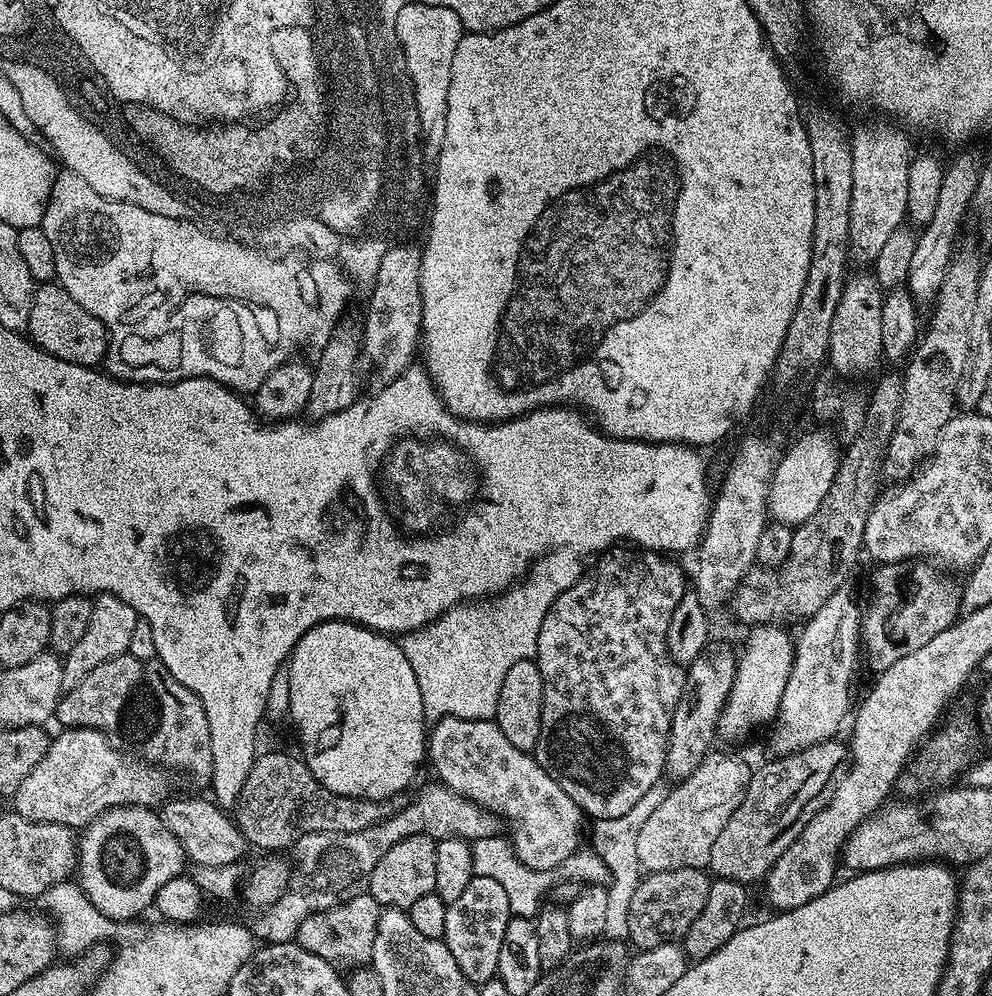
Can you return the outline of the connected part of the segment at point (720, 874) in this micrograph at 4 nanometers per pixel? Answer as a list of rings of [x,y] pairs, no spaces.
[[[836,738],[823,740],[790,756],[772,758],[769,764],[753,771],[738,810],[734,810],[730,822],[726,822],[710,852],[708,868],[713,877],[745,886],[752,886],[755,880],[756,883],[763,881],[778,858],[786,854],[790,842],[794,842],[810,820],[832,800],[850,760],[849,745],[838,741]]]

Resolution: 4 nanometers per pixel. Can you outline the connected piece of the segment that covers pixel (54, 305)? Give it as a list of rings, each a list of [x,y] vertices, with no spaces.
[[[56,282],[41,283],[33,292],[27,335],[43,352],[78,366],[96,368],[99,360],[101,363],[108,354],[110,337],[106,326],[94,318],[90,310],[82,310],[82,306],[78,306],[78,302],[74,302],[74,298]]]

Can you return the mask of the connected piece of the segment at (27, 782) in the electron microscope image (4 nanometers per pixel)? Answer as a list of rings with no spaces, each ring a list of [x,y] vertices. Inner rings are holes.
[[[64,728],[60,730],[57,736],[53,735],[51,737],[46,754],[42,757],[42,762],[38,762],[38,766],[34,766],[34,770],[30,770],[30,774],[26,774],[26,778],[22,778],[22,784],[18,786],[14,797],[14,803],[16,803],[14,804],[14,811],[22,818],[32,820],[35,824],[66,824],[73,830],[83,830],[88,827],[89,822],[98,819],[103,812],[108,812],[111,808],[122,808],[126,804],[139,804],[141,808],[163,805],[170,796],[170,793],[168,793],[168,776],[169,773],[165,769],[121,752],[98,730],[93,728]]]

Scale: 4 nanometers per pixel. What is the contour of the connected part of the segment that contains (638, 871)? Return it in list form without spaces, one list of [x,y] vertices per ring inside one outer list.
[[[663,776],[654,782],[653,786],[650,786],[650,789],[646,790],[641,798],[638,798],[637,805],[628,810],[626,814],[617,818],[596,820],[593,823],[593,830],[591,827],[591,847],[598,855],[602,856],[613,876],[612,884],[607,887],[605,931],[603,933],[605,939],[623,941],[628,937],[630,901],[634,898],[634,893],[642,879],[642,869],[638,858],[638,835],[642,830],[643,823],[666,802],[671,789],[671,781]]]

